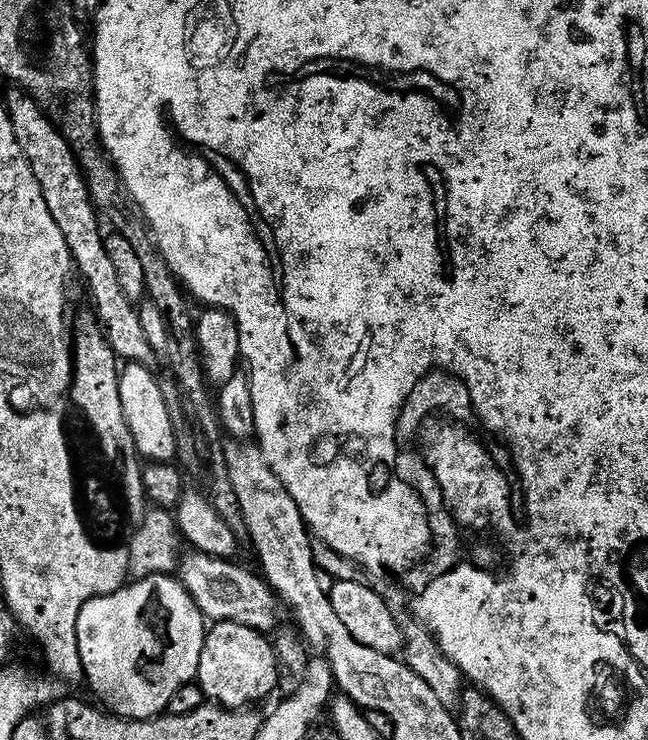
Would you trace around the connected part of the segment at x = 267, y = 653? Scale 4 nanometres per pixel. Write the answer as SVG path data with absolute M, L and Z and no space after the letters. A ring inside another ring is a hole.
M225 620L213 623L207 629L204 638L196 680L204 691L205 697L222 708L244 710L249 706L256 706L259 700L264 700L271 692L273 694L277 691L278 666L275 662L271 639L265 633L254 630L250 626L242 626Z

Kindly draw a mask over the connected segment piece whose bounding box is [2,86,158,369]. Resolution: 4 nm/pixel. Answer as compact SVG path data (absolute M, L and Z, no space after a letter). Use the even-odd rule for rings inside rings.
M12 86L8 89L10 90L5 94L2 106L8 112L14 138L26 162L30 162L30 170L34 170L38 186L42 186L42 198L46 198L50 218L58 222L58 230L62 230L62 238L66 238L66 246L72 251L75 271L78 276L80 272L81 278L88 283L88 296L93 304L91 307L100 327L104 329L105 338L125 361L155 369L158 353L152 349L142 330L139 311L118 286L114 264L110 262L110 254L106 254L105 233L100 233L102 220L91 202L81 161L78 156L76 160L73 146L61 129L48 121L48 116L44 113L47 111L35 98L19 87Z

